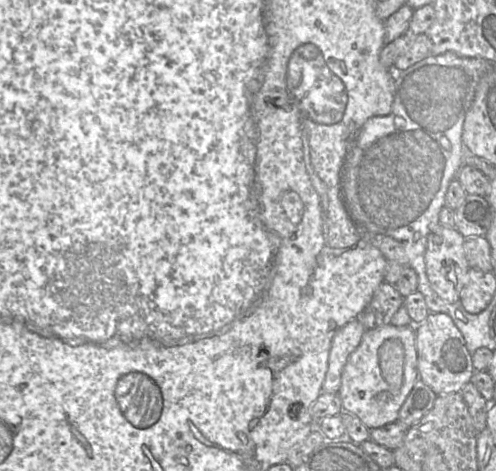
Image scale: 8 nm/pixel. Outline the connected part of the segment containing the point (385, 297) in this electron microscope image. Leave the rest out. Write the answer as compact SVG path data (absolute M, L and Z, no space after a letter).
M382 282L376 289L370 303L356 319L366 330L390 324L392 317L404 304L404 297L394 285Z

